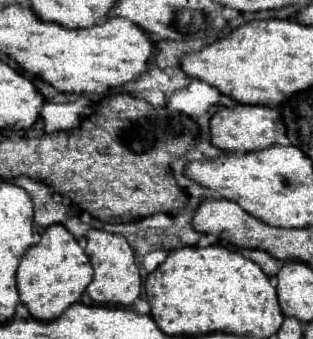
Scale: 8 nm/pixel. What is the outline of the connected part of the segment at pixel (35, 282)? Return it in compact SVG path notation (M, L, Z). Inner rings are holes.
M52 225L42 235L40 245L32 245L18 267L18 293L36 321L54 321L66 313L72 303L78 303L84 289L92 283L94 271L88 265L80 245L68 235L62 225Z

